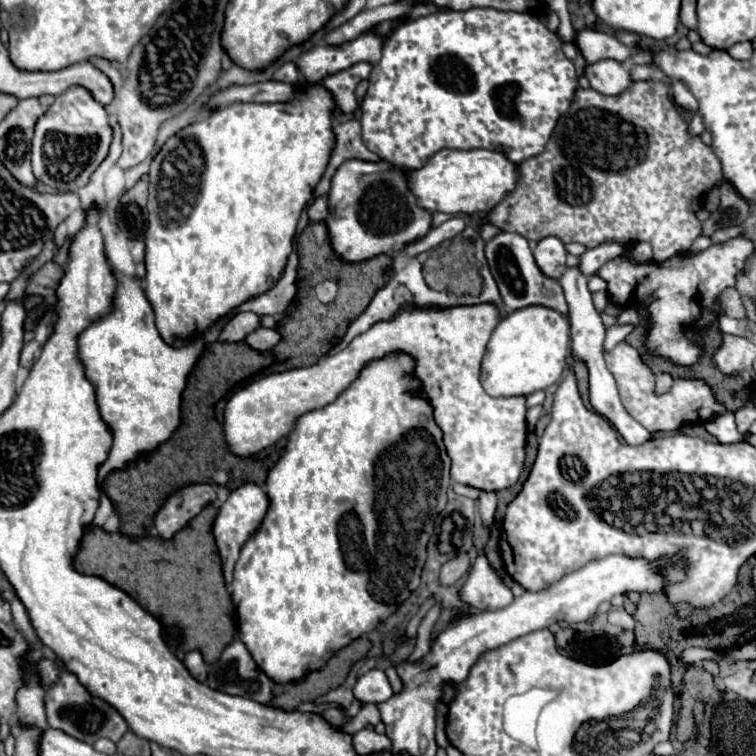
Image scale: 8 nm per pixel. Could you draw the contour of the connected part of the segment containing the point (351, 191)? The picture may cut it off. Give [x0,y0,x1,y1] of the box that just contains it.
[327,160,431,262]

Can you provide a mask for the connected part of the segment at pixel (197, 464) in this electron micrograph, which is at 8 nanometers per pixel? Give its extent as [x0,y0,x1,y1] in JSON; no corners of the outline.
[103,342,275,538]

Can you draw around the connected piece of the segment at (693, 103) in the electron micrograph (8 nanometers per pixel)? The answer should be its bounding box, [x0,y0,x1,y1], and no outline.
[673,80,697,112]

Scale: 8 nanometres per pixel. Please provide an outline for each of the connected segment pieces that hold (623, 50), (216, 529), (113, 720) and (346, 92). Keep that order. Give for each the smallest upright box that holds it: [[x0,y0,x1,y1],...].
[[575,30,633,64],[213,484,269,588],[45,672,129,744],[317,62,371,114]]

